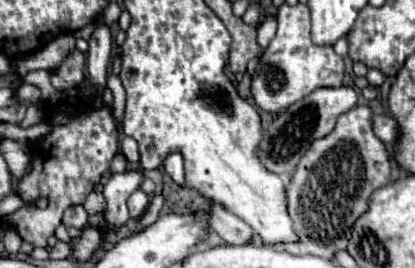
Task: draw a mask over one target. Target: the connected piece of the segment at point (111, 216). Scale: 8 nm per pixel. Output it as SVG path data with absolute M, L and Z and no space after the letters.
M132 170L124 174L112 174L112 178L104 184L104 198L106 198L104 220L108 230L116 232L120 226L124 226L130 220L126 200L134 190L138 190L142 178L144 178L142 172Z

